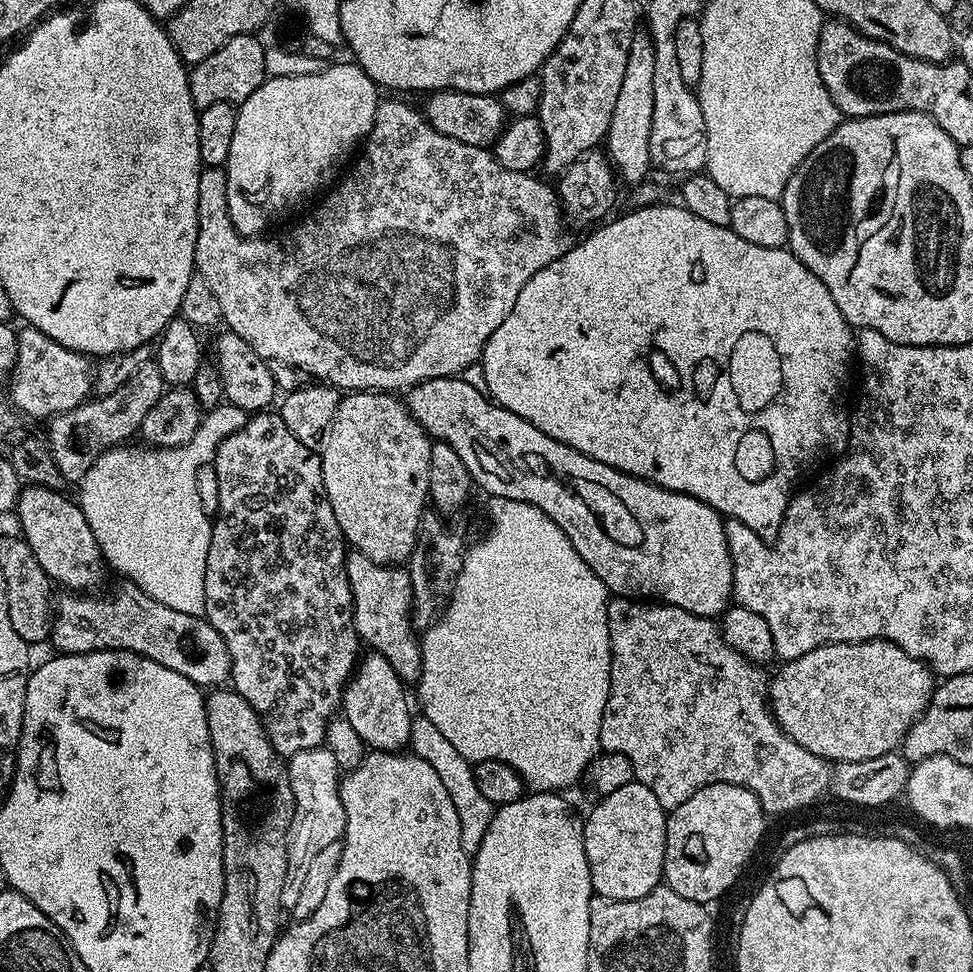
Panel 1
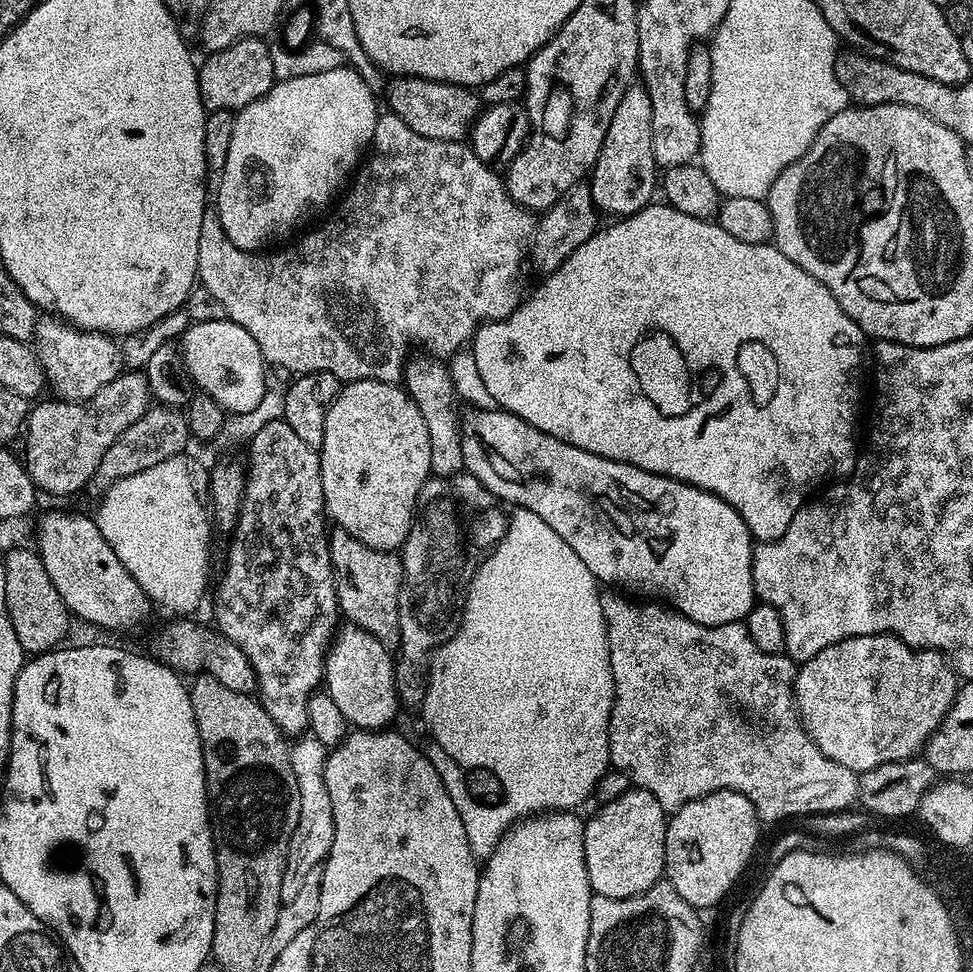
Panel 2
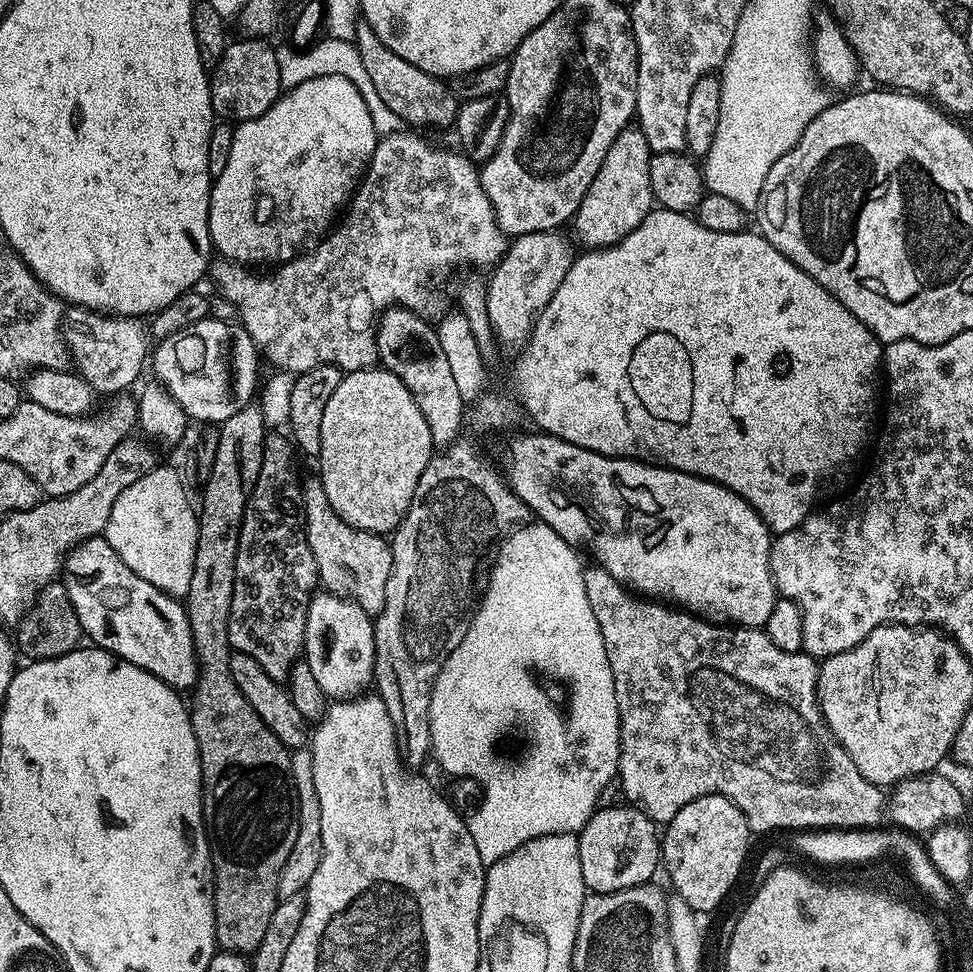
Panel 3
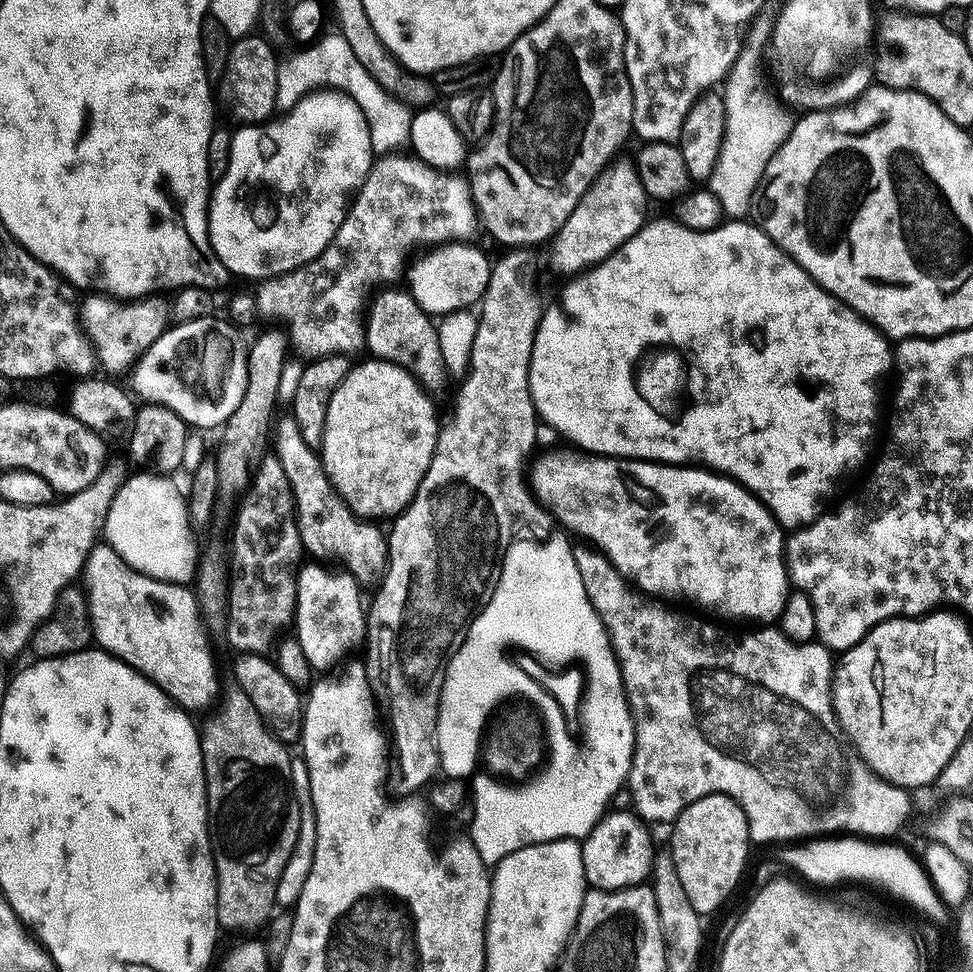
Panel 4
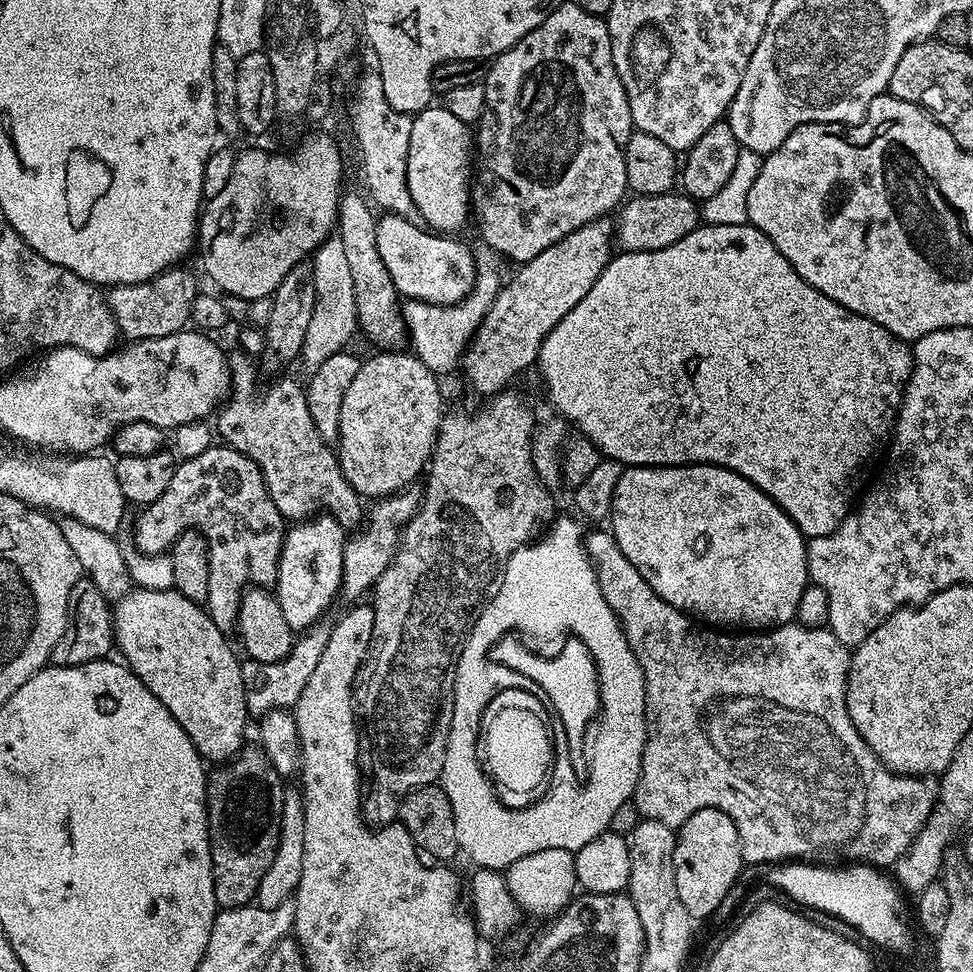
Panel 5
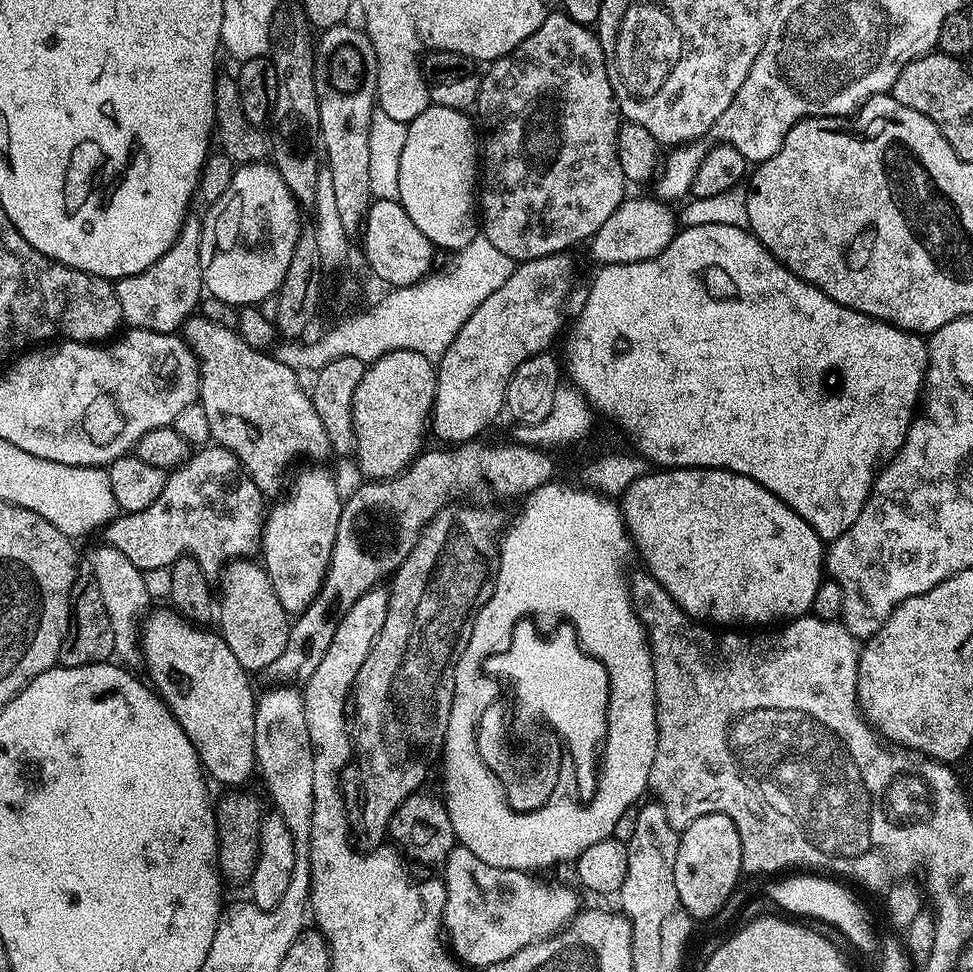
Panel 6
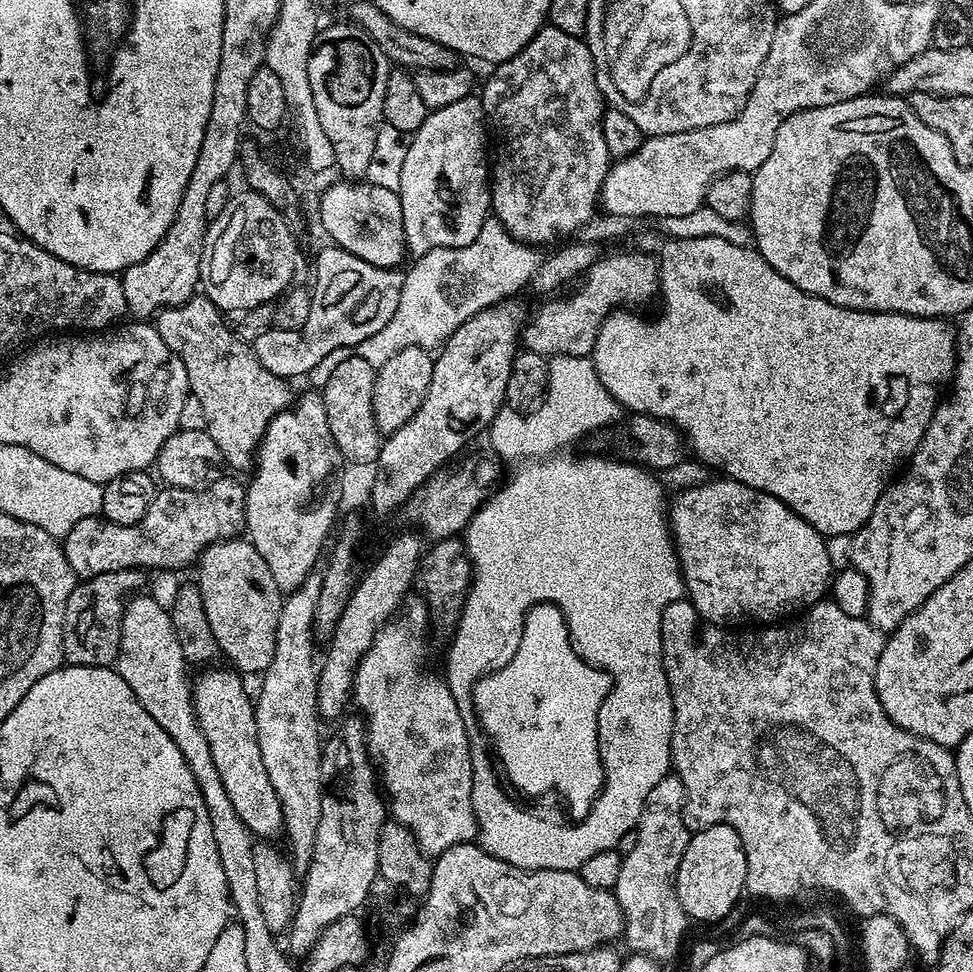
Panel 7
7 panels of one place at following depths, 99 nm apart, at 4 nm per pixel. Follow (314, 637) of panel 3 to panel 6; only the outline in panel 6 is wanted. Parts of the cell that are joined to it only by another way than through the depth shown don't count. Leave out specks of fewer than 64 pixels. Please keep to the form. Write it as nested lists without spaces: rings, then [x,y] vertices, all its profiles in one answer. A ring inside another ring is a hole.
[[[308,468],[296,476],[292,493],[267,509],[262,533],[262,563],[278,602],[289,614],[299,614],[314,602],[334,550],[334,534],[338,534],[338,518],[344,500],[336,485],[336,477],[324,468]]]

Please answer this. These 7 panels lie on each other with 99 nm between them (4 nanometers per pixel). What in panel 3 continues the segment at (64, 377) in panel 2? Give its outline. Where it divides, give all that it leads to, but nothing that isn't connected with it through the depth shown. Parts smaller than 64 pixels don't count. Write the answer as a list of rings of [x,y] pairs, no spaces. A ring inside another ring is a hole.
[[[72,306],[64,313],[62,335],[71,363],[77,364],[75,367],[78,369],[79,376],[90,384],[96,394],[102,394],[102,392],[127,393],[128,387],[139,378],[140,371],[146,368],[146,361],[150,356],[149,329],[143,319],[134,316],[113,316],[102,312],[93,312],[90,308]]]

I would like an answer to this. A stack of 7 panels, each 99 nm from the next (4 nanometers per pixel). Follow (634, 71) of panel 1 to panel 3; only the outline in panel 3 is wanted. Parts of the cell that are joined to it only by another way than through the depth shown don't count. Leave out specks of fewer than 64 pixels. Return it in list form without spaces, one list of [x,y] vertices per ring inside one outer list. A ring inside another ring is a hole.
[[[638,126],[626,127],[618,134],[618,138],[614,138],[610,150],[606,150],[606,158],[602,166],[598,166],[598,174],[594,174],[594,182],[590,182],[590,190],[586,190],[574,217],[577,236],[575,239],[577,241],[580,239],[585,249],[609,248],[611,244],[618,243],[622,238],[626,238],[626,234],[630,234],[630,230],[637,228],[642,218],[646,218],[646,214],[652,211],[654,207],[650,190],[650,158],[652,155],[654,154],[646,142],[646,134]]]

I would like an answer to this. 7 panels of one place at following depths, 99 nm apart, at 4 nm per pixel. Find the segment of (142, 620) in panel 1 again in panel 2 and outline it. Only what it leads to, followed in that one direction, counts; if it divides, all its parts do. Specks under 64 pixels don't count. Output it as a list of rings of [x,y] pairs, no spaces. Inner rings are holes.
[[[172,618],[172,621],[152,640],[151,655],[162,664],[176,669],[181,674],[204,674],[221,680],[230,690],[238,690],[249,694],[256,692],[256,675],[250,666],[250,660],[242,654],[234,642],[225,640],[223,635],[211,636],[192,618]]]

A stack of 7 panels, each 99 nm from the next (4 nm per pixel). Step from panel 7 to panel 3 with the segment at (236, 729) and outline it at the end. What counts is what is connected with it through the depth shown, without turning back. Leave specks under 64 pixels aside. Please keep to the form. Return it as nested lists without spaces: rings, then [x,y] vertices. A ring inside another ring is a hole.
[[[91,536],[77,544],[64,558],[63,571],[70,575],[62,583],[74,602],[80,631],[93,645],[105,648],[120,660],[130,662],[166,682],[177,690],[195,689],[198,661],[188,609],[177,597],[150,586],[146,578],[138,578],[103,536]]]

